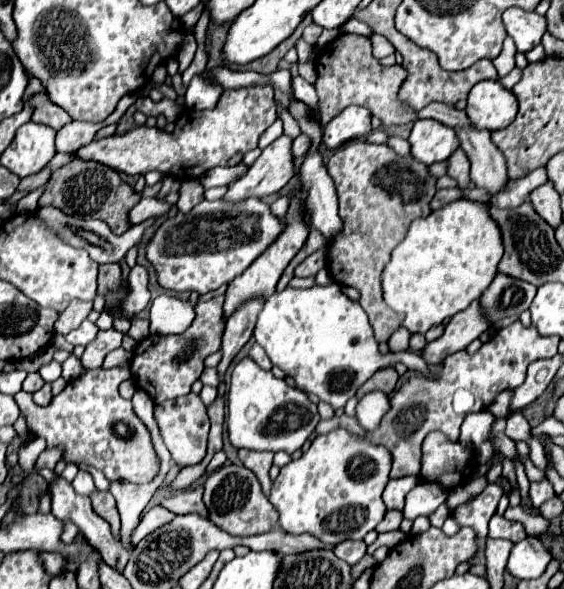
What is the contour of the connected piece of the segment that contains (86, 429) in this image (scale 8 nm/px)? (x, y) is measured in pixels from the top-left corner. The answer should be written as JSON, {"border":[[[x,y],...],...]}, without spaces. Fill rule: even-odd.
{"border":[[[96,368],[68,382],[68,386],[44,408],[36,406],[32,402],[32,394],[26,392],[18,392],[16,400],[20,410],[26,414],[28,430],[40,438],[46,438],[48,448],[64,444],[66,462],[90,464],[102,470],[110,482],[126,480],[134,484],[146,484],[158,474],[160,464],[148,428],[134,414],[132,402],[118,394],[120,382],[128,378],[128,368]]]}

